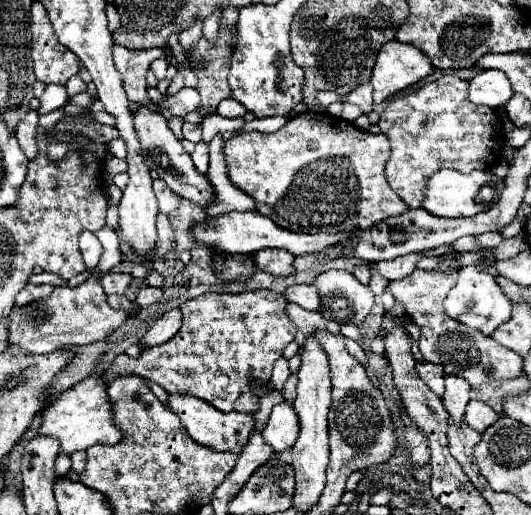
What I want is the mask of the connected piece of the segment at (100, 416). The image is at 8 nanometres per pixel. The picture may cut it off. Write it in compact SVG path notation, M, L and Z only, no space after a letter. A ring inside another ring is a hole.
M99 376L85 378L61 394L49 408L41 414L41 428L37 436L53 436L59 440L63 454L73 454L77 450L87 450L93 444L115 444L121 440L119 428L111 420L111 404L107 400L107 388L101 386Z

